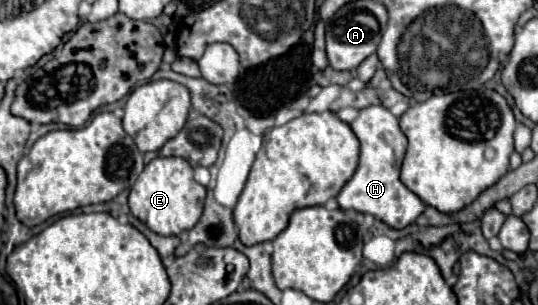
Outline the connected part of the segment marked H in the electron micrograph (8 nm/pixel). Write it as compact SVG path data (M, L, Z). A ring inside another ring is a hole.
M368 106L360 110L360 116L350 126L360 140L360 164L338 194L340 208L368 212L392 228L404 228L412 224L424 212L426 204L400 182L400 164L406 154L406 136L398 126L398 118L384 106Z

